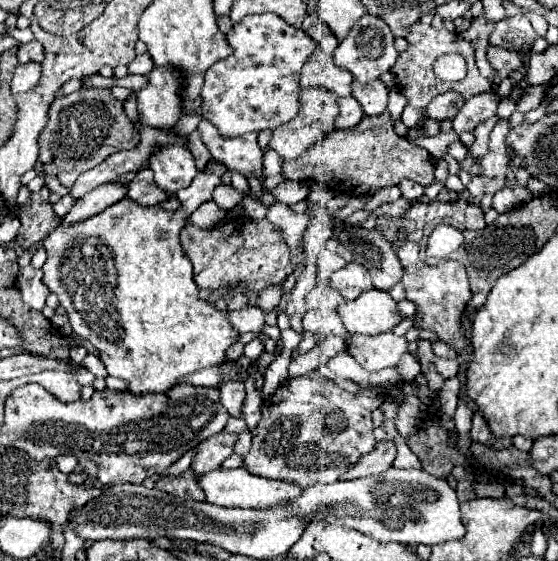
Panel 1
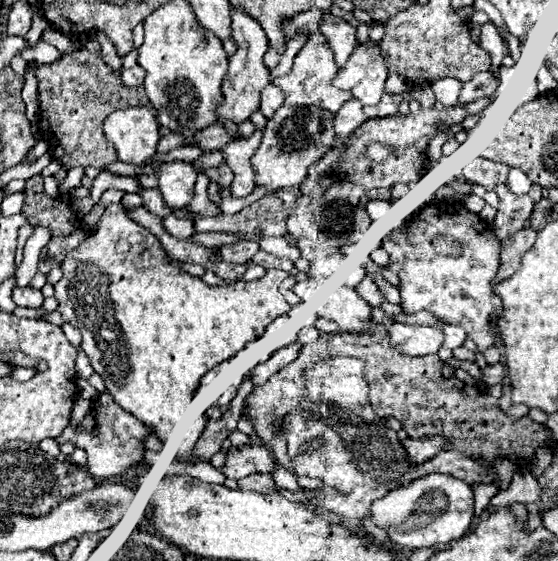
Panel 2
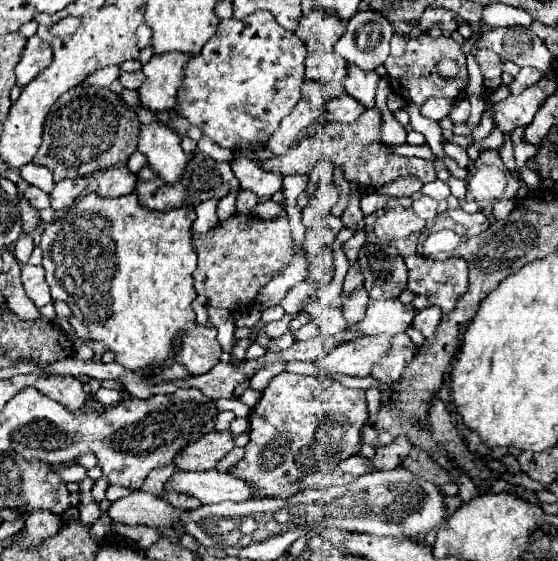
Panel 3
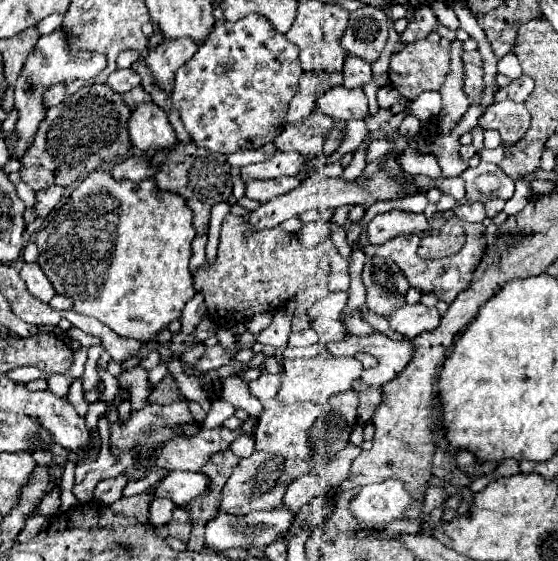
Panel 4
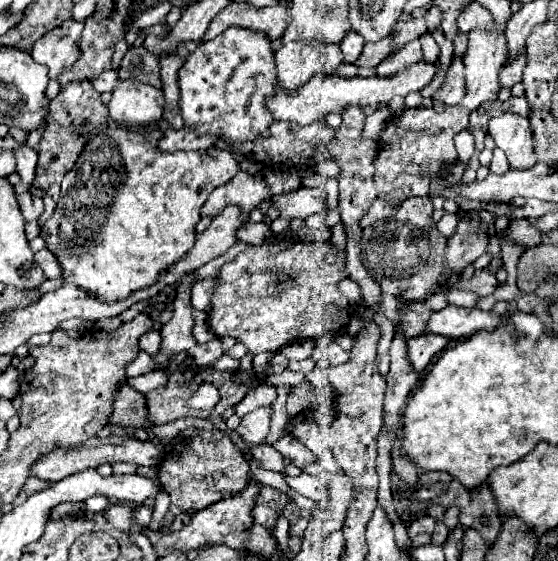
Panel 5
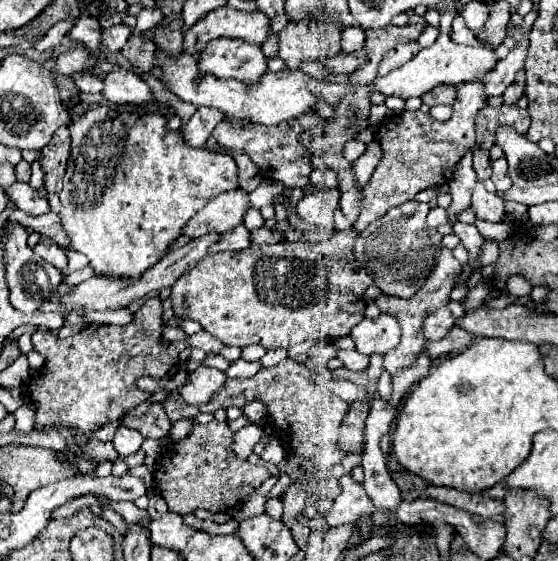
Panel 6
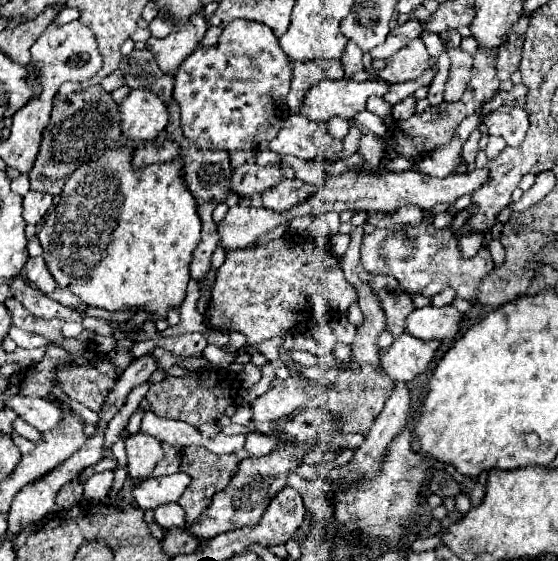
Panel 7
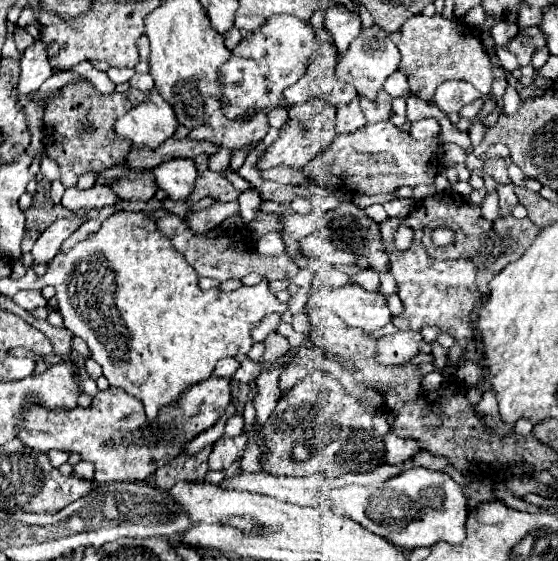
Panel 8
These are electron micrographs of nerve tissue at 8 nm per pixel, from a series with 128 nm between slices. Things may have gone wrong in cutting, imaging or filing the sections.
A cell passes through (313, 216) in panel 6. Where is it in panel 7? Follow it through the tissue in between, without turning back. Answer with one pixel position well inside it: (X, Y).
(290, 192)

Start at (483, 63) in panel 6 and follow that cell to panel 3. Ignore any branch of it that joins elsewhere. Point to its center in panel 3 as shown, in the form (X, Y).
(345, 109)

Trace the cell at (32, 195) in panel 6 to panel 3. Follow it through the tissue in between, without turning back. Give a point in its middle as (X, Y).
(65, 194)

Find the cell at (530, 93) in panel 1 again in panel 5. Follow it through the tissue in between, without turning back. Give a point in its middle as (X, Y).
(512, 133)

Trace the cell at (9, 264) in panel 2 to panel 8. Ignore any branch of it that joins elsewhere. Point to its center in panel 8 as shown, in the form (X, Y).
(8, 184)

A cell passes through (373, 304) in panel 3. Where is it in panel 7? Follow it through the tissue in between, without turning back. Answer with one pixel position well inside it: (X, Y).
(430, 323)

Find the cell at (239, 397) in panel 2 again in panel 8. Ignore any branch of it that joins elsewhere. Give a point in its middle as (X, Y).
(186, 468)

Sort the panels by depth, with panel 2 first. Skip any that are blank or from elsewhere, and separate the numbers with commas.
2, 8, 1, 3, 4, 7, 5, 6

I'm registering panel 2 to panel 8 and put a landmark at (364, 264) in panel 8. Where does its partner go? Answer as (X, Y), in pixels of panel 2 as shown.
(369, 268)

